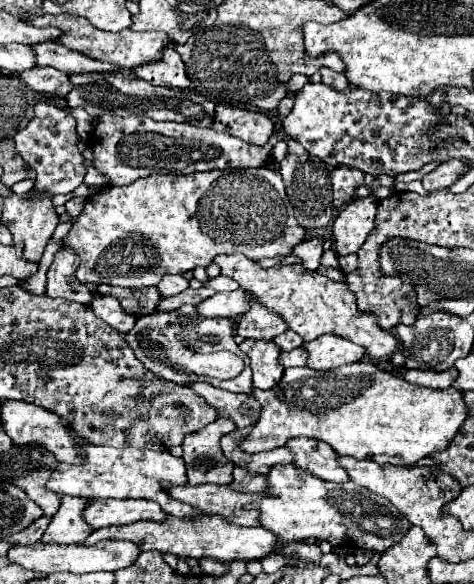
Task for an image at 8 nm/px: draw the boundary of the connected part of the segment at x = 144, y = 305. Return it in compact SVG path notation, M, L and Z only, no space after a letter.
M99 285L99 295L109 295L119 299L121 307L131 315L149 315L155 311L161 295L155 287L143 287L143 289L123 289L123 287L109 287Z

